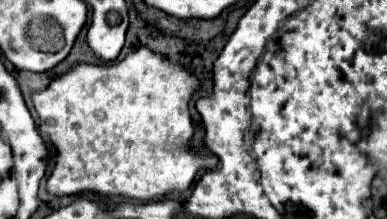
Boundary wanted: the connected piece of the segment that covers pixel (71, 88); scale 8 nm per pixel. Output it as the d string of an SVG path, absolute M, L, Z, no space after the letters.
M140 47L134 53L128 53L120 63L112 63L112 65L76 65L74 69L70 69L62 77L54 79L44 91L34 93L32 101L34 101L36 113L40 117L40 131L42 131L42 135L48 135L52 145L56 147L56 159L54 159L56 163L54 163L52 175L48 177L48 191L54 193L54 195L76 195L76 193L84 193L84 191L100 193L100 195L120 195L122 193L122 197L140 199L140 201L160 199L162 195L172 193L172 191L186 191L192 185L192 181L194 181L194 177L196 177L196 173L200 169L212 169L216 165L216 157L212 157L212 155L202 155L200 157L200 155L190 153L190 149L188 149L190 137L194 133L190 111L188 111L188 99L198 89L198 85L200 85L198 79L194 79L194 75L190 75L182 65L170 63L162 55L152 53L146 47Z

